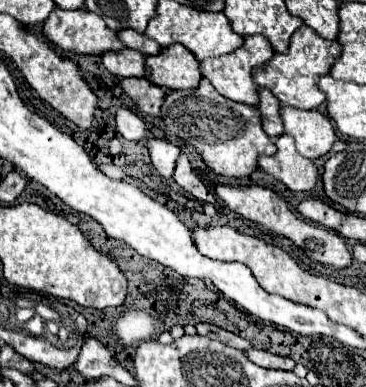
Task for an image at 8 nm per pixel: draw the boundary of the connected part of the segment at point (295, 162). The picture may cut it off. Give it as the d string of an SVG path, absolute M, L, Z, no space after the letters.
M282 134L276 142L278 152L274 156L264 156L258 160L258 166L280 180L292 192L312 190L318 182L318 168L312 160L298 154L294 146L294 138Z

